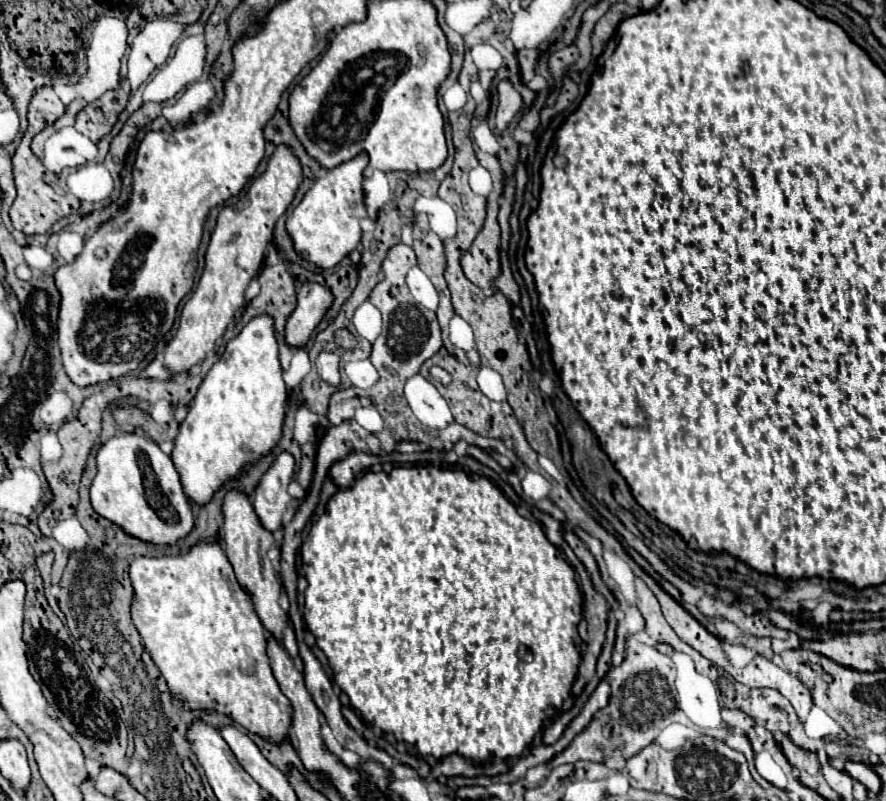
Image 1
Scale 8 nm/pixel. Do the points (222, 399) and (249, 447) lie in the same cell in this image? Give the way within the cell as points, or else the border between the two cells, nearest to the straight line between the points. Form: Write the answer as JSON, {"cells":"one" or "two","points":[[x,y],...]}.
{"cells":"one","points":[[237,422]]}

